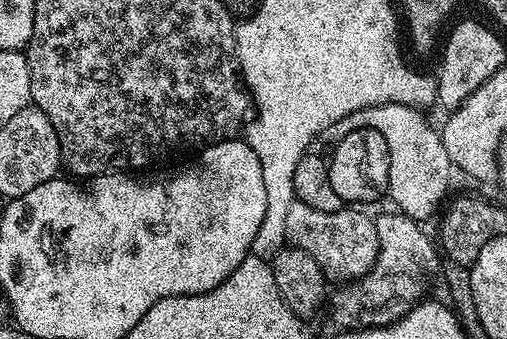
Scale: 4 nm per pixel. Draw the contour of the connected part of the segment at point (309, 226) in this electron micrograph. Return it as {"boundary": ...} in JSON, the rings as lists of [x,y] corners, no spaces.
{"boundary":[[[295,200],[288,208],[286,221],[286,236],[289,245],[300,248],[320,264],[326,273],[327,279],[338,281],[338,284],[356,282],[364,277],[376,264],[378,259],[378,233],[374,227],[374,218],[371,215],[361,214],[358,208],[343,208],[336,212],[319,212],[308,204]]]}

